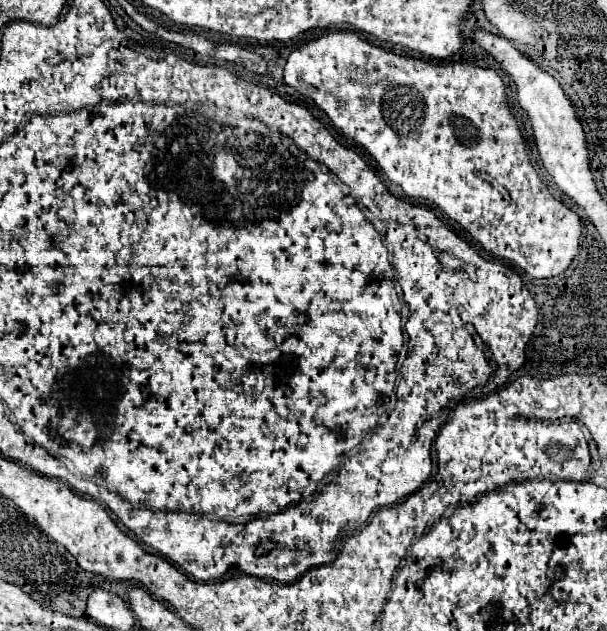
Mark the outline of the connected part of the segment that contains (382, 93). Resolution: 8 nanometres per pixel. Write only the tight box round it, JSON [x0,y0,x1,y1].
[283,31,580,279]

